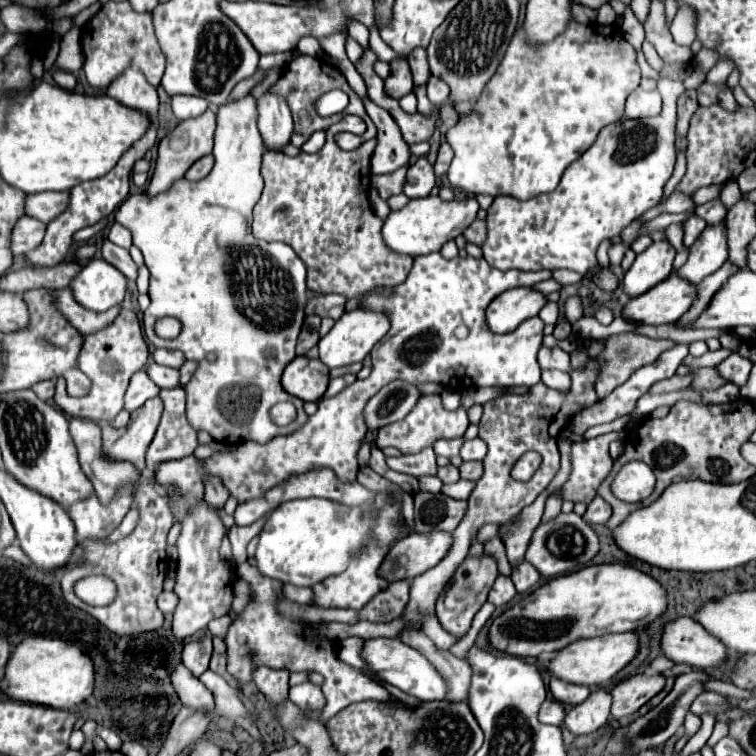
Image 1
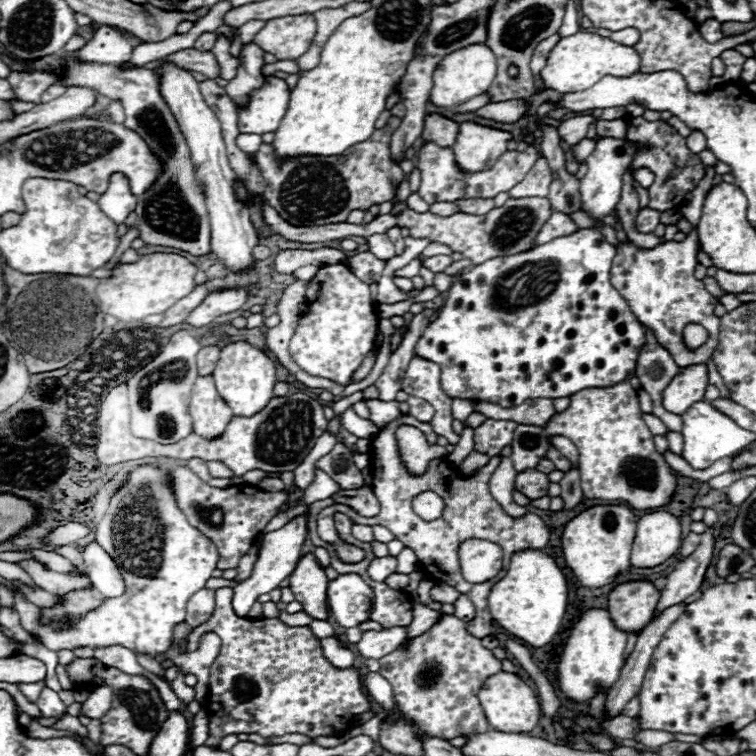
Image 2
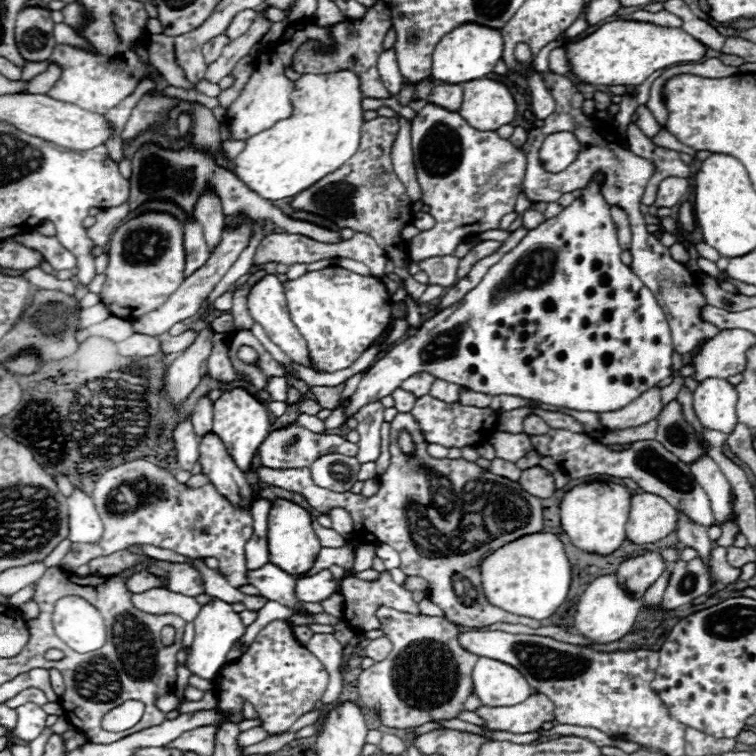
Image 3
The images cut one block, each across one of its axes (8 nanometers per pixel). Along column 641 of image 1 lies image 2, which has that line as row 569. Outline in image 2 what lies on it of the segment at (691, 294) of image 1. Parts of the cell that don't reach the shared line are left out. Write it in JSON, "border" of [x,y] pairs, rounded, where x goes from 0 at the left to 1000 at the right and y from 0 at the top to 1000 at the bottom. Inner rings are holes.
{"border":[[[413,733],[397,738],[392,754],[384,762],[384,780],[392,788],[392,796],[399,799],[399,807],[415,820],[434,820],[434,765],[429,751]]]}

